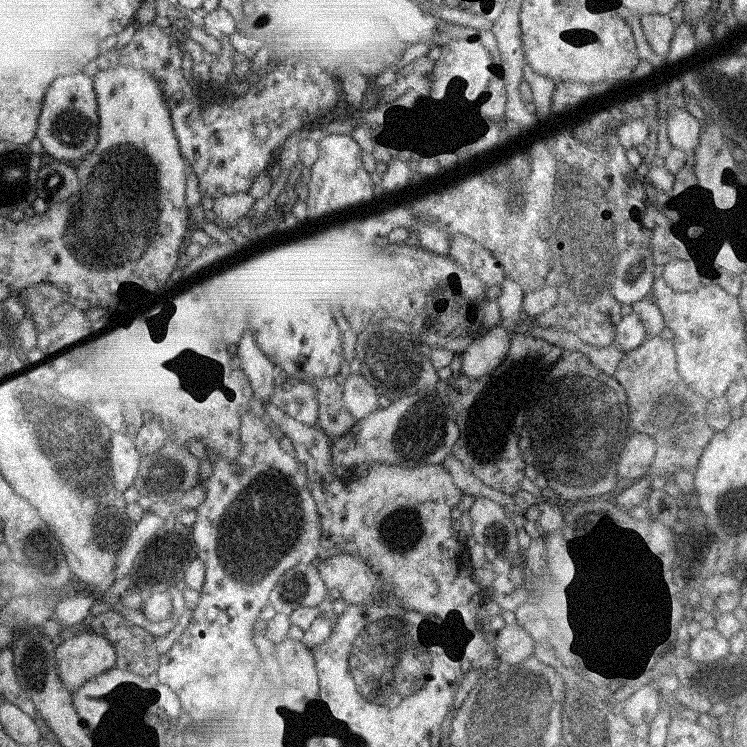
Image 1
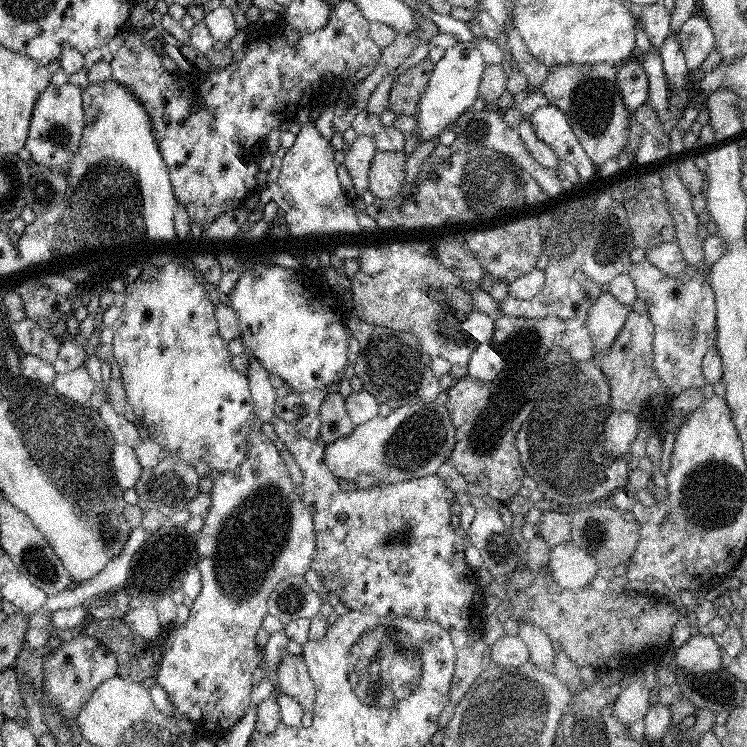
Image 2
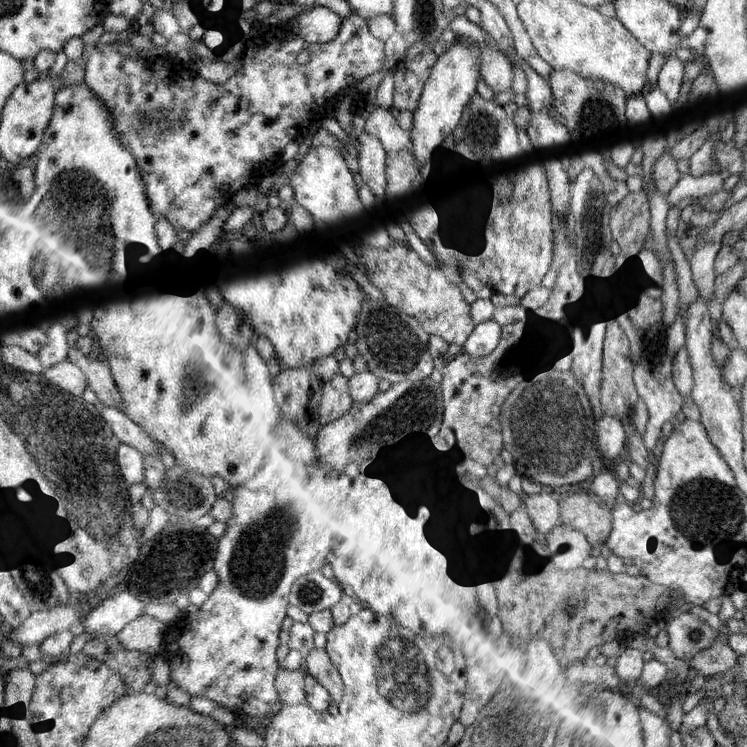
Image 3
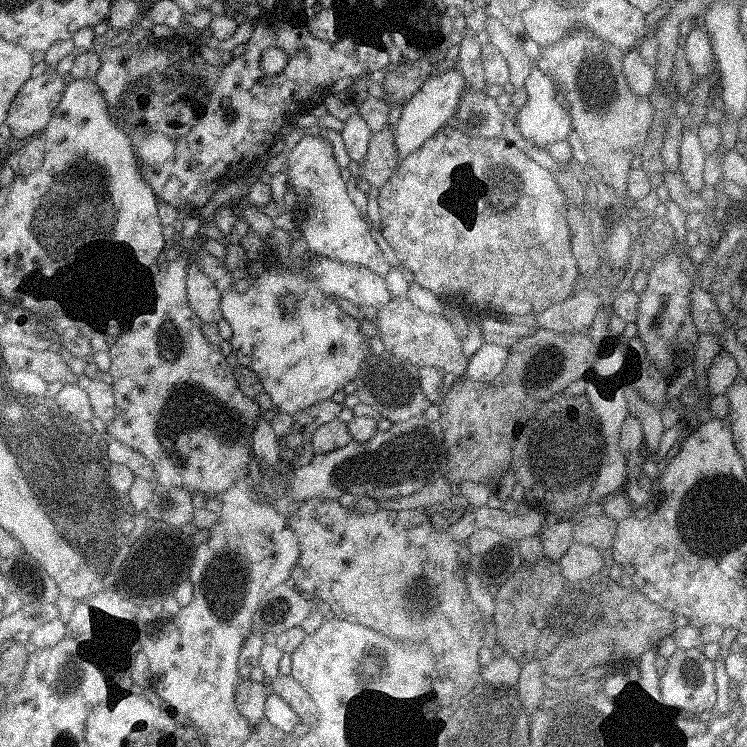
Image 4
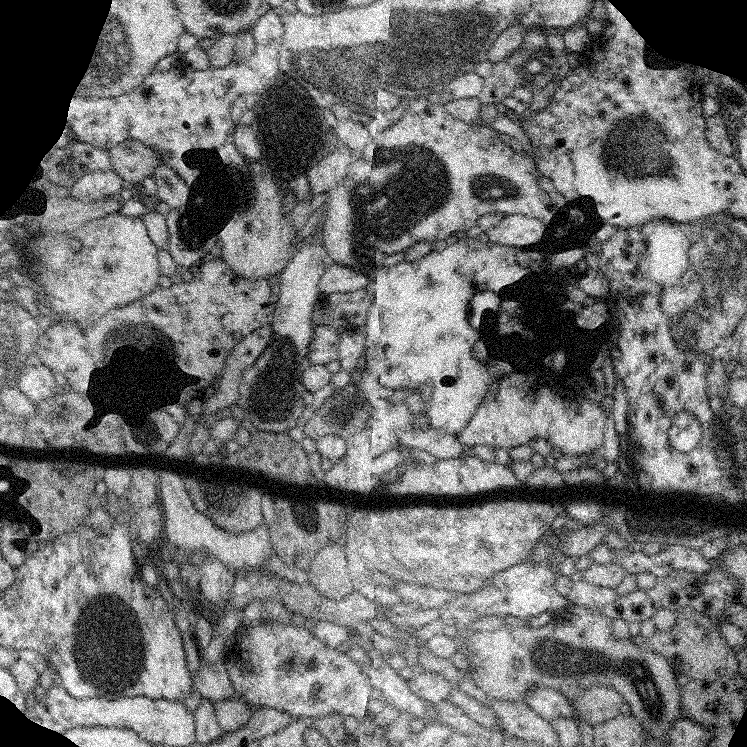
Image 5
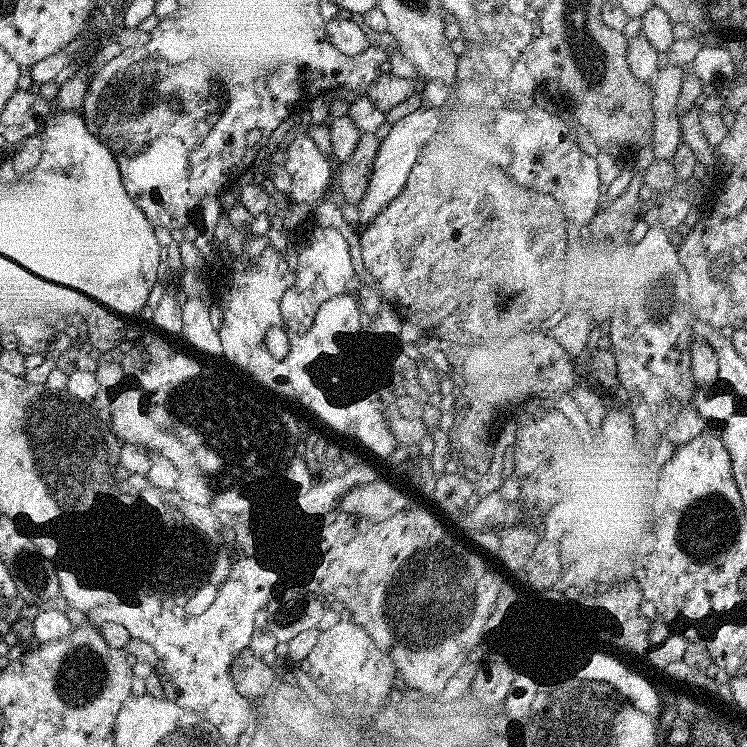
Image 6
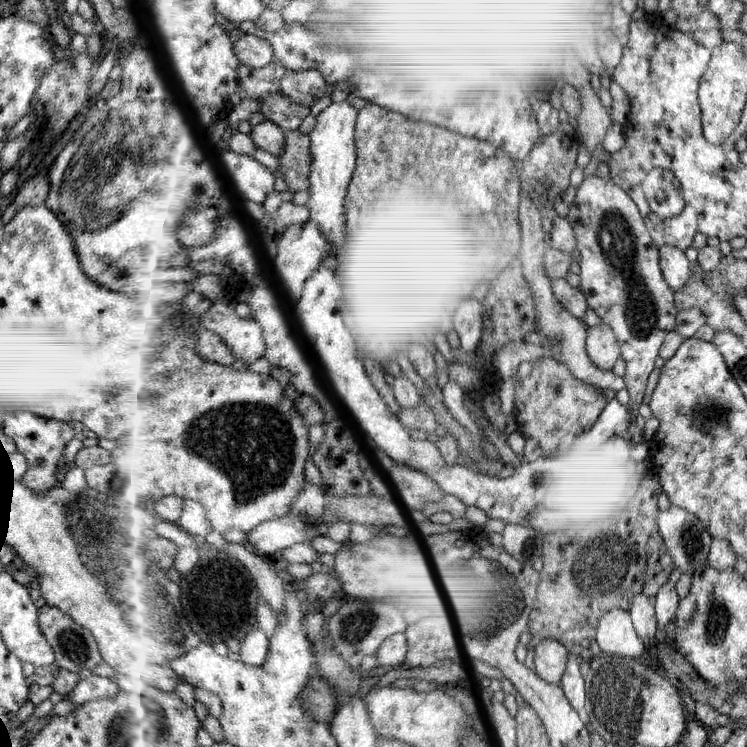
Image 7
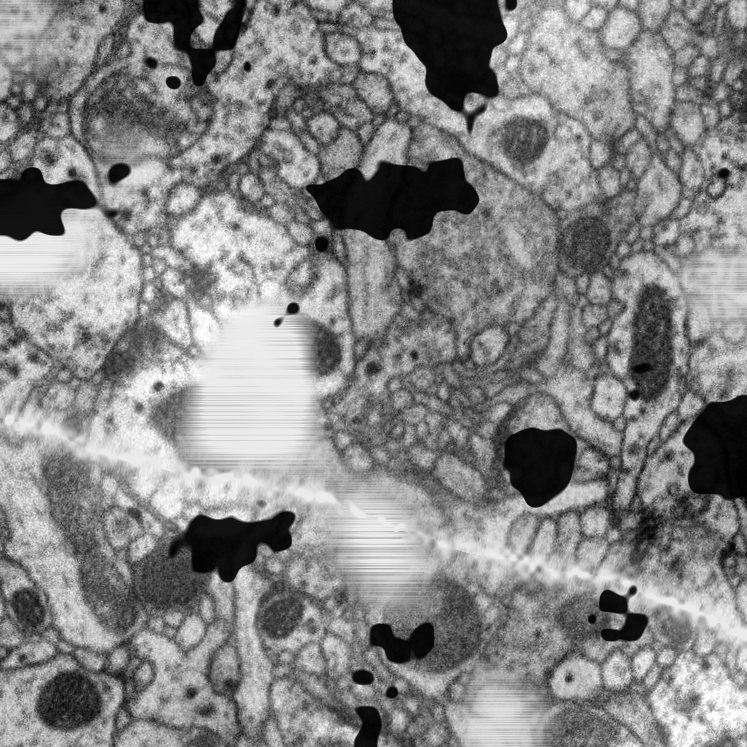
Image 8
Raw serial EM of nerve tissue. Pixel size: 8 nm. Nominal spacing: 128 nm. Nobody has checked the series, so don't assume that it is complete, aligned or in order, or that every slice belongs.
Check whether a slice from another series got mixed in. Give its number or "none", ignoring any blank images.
none

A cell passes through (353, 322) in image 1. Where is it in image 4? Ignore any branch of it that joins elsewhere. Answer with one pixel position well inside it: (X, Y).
(427, 341)

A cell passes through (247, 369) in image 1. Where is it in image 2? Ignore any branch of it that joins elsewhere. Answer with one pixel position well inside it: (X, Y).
(264, 394)

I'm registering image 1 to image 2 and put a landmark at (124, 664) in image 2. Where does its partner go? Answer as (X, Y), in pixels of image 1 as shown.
(125, 660)

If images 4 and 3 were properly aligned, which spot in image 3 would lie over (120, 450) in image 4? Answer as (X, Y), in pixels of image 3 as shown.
(126, 435)

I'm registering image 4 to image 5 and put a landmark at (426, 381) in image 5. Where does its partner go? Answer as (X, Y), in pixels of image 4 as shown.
(357, 322)

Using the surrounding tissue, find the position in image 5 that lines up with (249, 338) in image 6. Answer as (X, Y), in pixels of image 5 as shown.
(496, 276)

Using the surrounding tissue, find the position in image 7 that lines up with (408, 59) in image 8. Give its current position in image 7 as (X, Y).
(330, 50)

